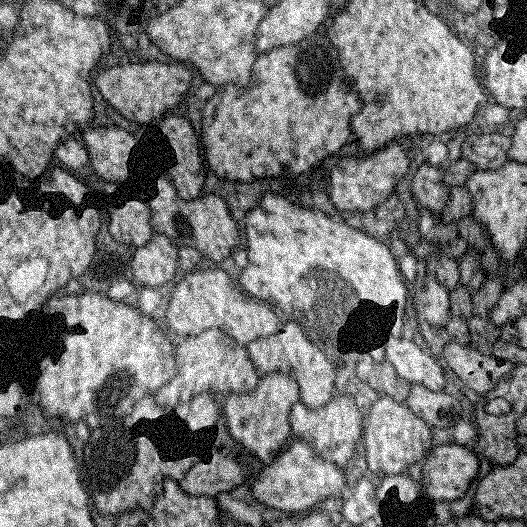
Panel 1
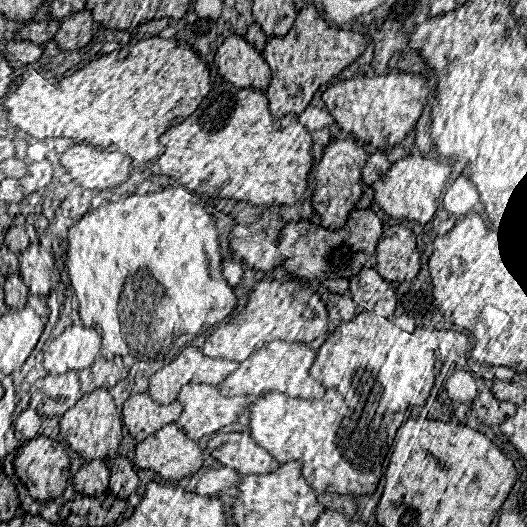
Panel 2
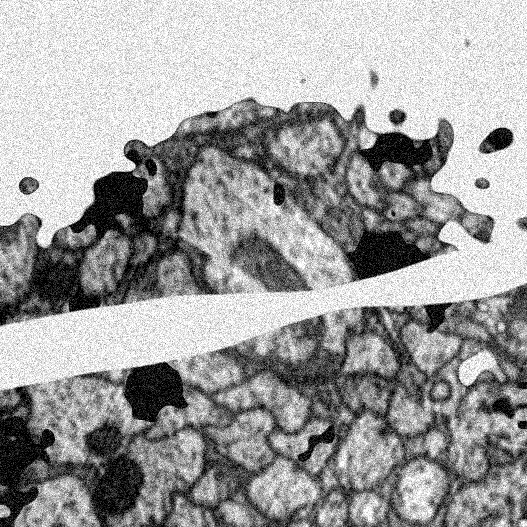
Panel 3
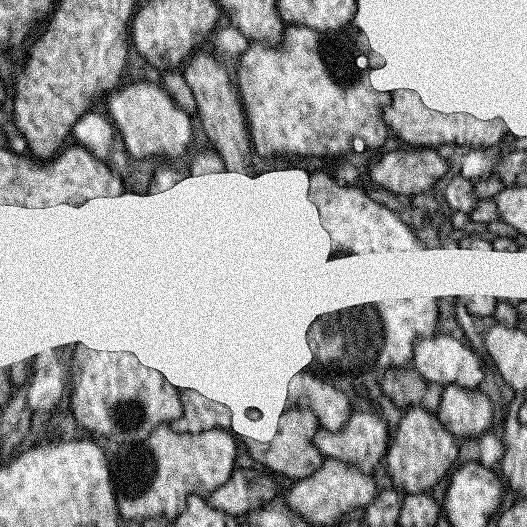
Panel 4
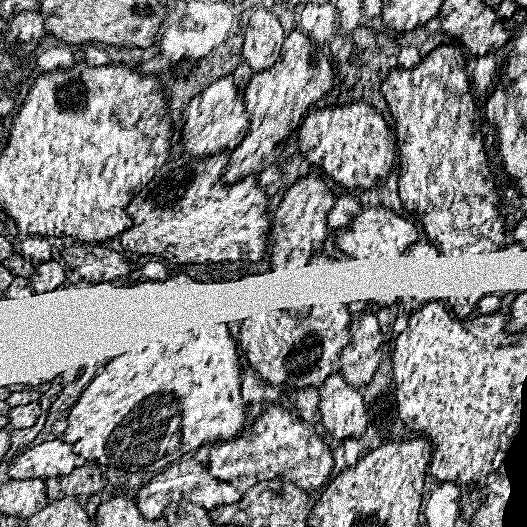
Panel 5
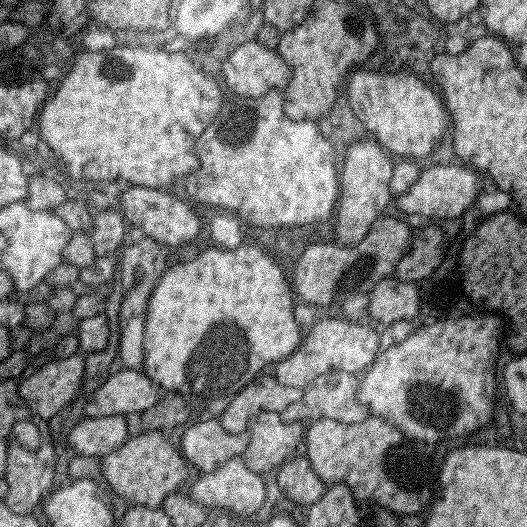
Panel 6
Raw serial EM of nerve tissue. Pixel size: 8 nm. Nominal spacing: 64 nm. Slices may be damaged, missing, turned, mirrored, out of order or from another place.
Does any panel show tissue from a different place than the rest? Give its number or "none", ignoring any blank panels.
none

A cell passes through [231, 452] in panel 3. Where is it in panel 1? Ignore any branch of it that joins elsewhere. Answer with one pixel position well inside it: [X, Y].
[262, 416]

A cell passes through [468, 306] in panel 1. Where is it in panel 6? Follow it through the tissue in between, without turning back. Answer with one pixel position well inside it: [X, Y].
[65, 322]

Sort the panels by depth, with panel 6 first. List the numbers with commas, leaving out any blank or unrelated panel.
6, 5, 4, 3, 2, 1

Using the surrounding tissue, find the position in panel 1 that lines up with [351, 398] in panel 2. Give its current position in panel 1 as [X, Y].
[126, 405]

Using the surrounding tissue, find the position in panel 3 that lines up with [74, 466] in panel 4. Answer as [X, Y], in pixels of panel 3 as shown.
[56, 498]

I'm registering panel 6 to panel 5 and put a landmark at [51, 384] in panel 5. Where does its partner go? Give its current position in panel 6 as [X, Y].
[114, 287]

